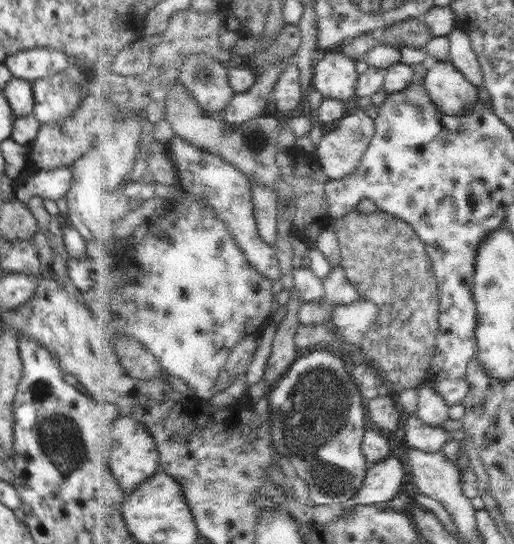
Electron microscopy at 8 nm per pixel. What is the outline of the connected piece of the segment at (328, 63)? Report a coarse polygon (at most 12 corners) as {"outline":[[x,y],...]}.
{"outline":[[330,50],[314,65],[314,86],[325,97],[358,94],[357,61]]}

